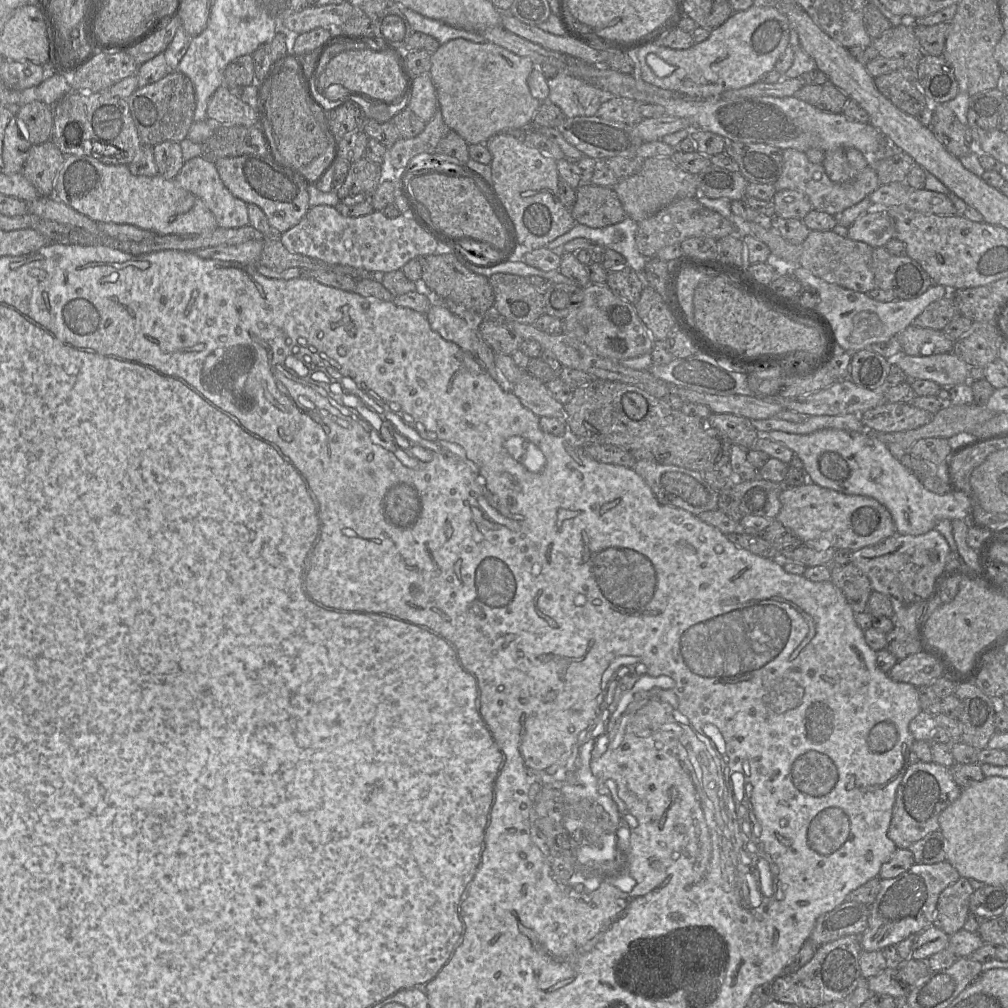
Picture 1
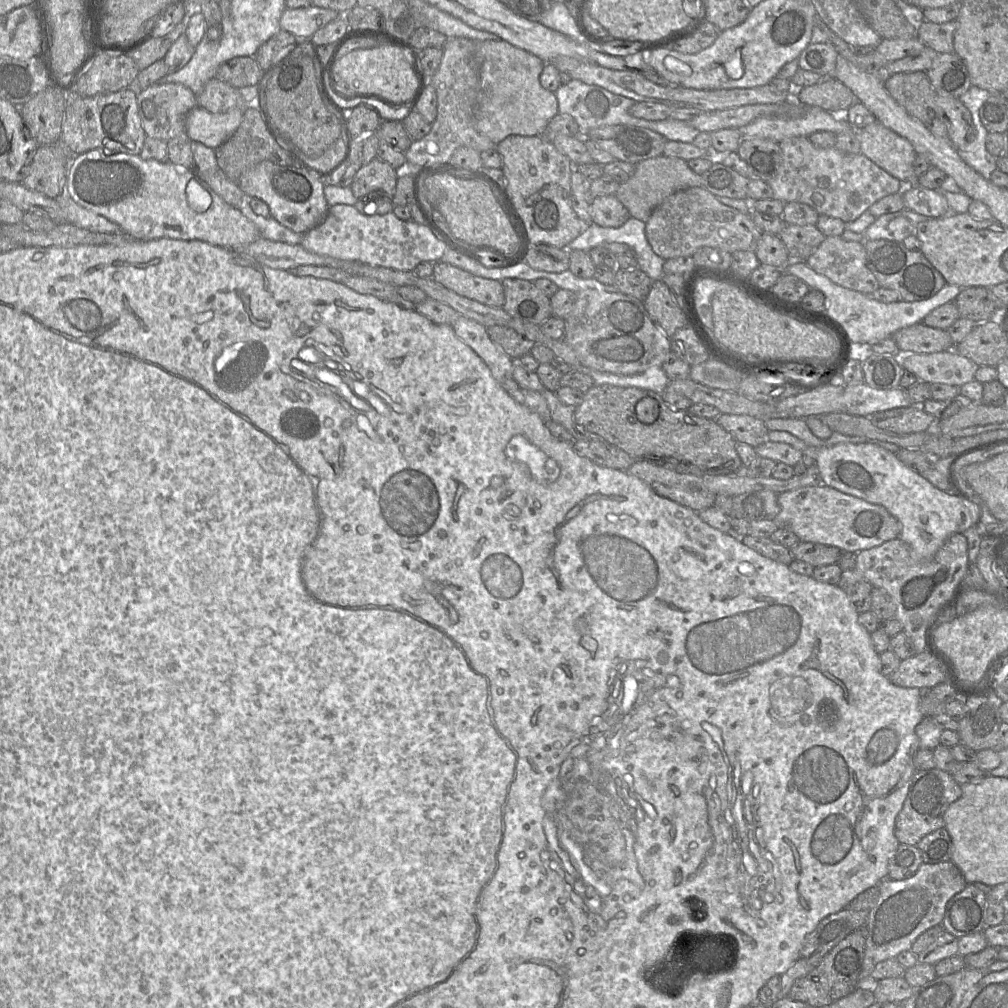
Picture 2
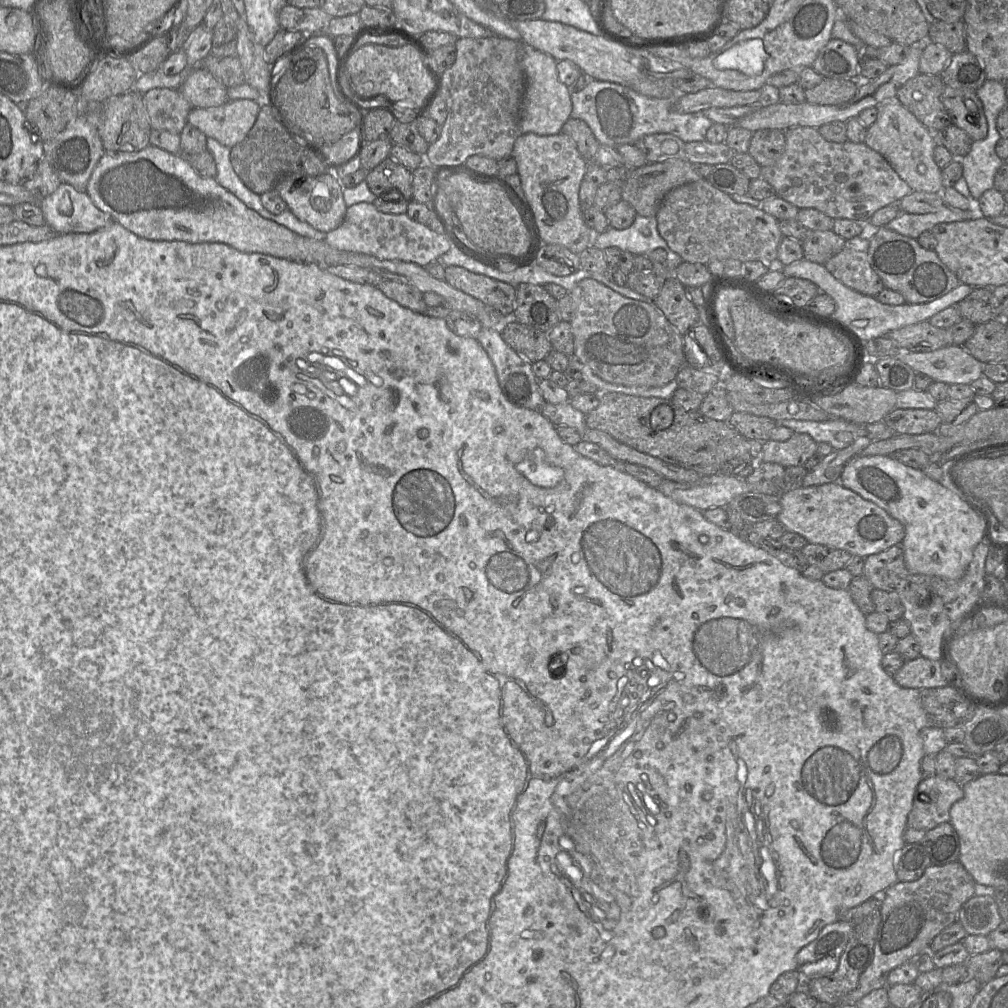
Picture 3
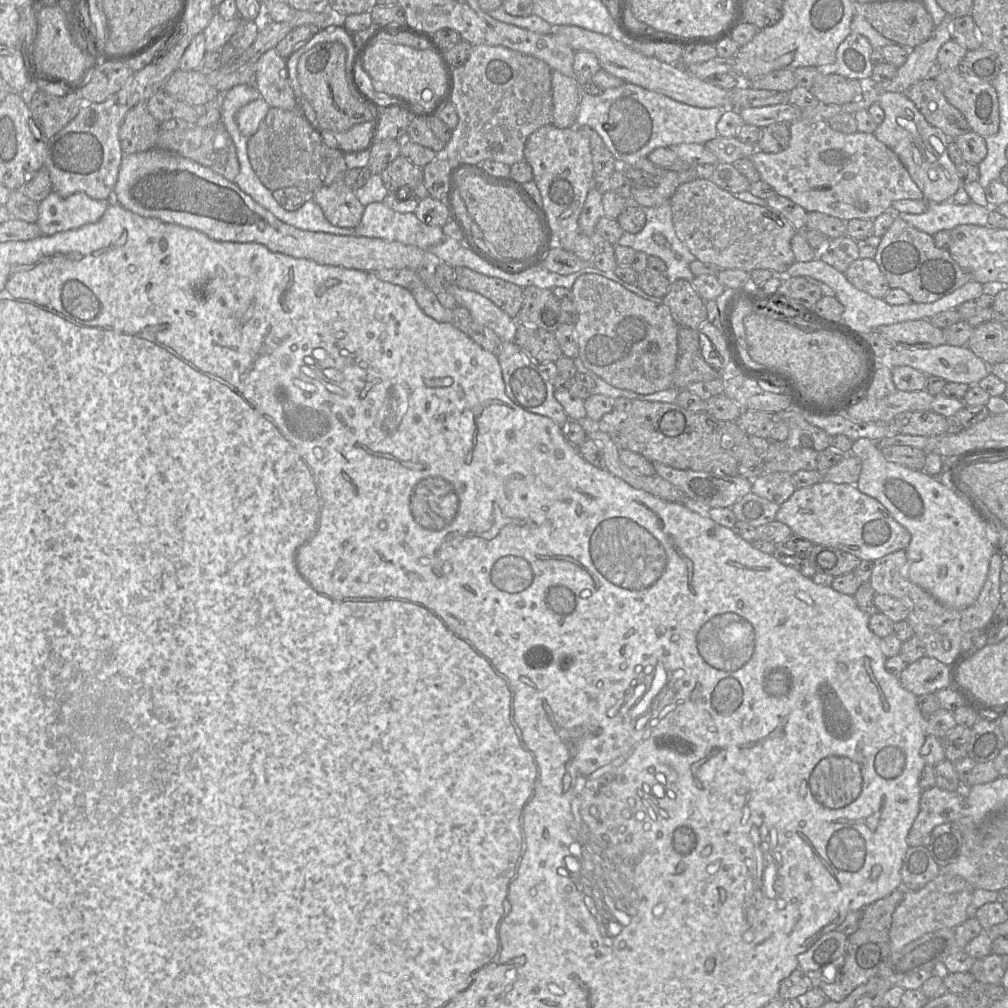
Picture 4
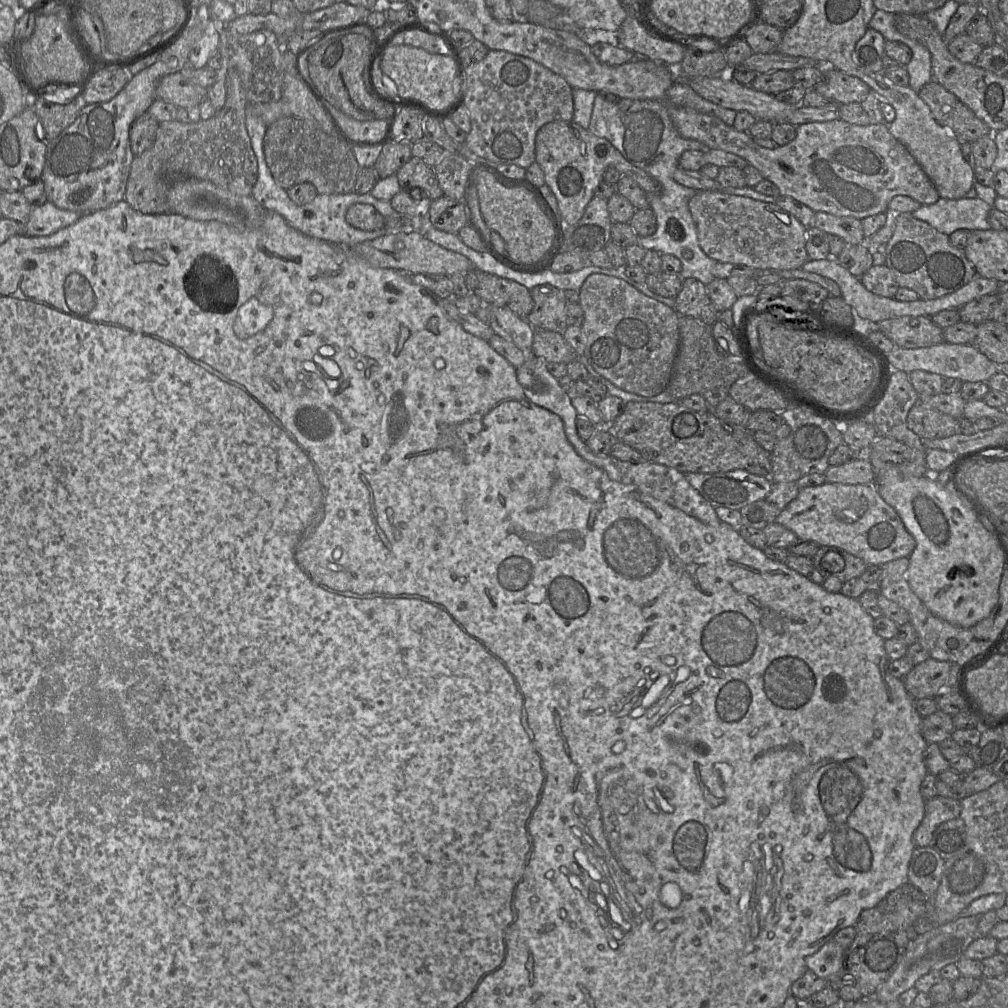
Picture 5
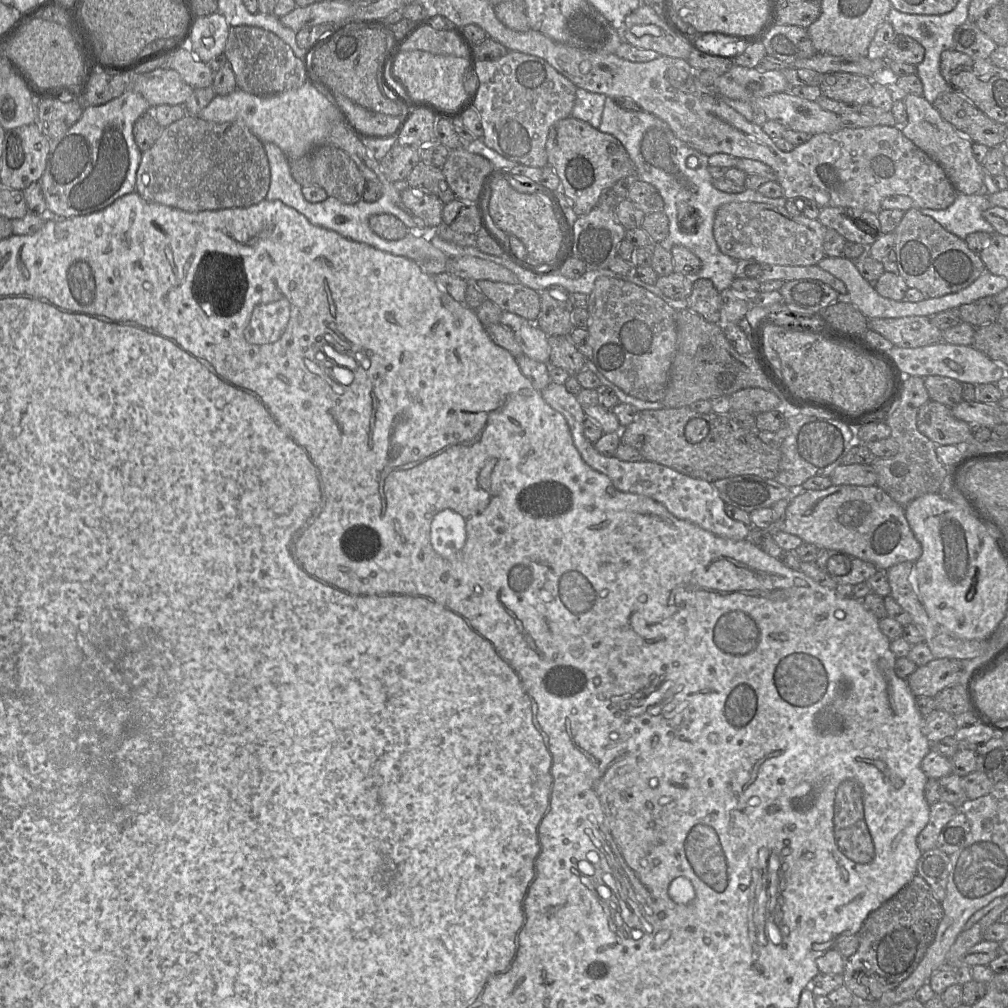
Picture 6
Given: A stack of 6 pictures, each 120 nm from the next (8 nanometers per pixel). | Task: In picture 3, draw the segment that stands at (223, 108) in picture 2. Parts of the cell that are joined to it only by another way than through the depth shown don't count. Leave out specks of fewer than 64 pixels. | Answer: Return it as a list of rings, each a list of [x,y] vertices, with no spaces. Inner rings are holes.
[[[201,65],[191,69],[177,90],[193,108],[217,107],[229,100],[227,87]]]

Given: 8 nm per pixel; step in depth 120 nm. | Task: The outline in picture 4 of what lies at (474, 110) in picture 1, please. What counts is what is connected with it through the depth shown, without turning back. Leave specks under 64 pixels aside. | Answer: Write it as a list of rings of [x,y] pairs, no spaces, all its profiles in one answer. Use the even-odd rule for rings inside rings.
[[[552,71],[553,121],[557,128],[576,127],[579,111],[578,82],[558,71]]]

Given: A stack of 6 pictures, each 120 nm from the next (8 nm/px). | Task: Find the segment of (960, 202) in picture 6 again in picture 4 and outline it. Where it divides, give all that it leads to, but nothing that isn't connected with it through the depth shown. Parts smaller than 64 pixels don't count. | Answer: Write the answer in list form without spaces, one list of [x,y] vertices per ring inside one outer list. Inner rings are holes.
[[[953,201],[928,203],[928,209],[922,214],[900,213],[905,222],[931,236],[942,230],[951,231],[959,225],[988,225],[990,207],[983,207],[973,202],[966,205]]]

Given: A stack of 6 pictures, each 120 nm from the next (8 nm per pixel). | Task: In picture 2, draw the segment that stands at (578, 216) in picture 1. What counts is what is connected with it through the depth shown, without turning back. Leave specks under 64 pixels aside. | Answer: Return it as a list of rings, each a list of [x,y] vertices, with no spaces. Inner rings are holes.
[[[615,195],[592,198],[589,213],[592,222],[603,227],[618,228],[630,218],[629,211]]]

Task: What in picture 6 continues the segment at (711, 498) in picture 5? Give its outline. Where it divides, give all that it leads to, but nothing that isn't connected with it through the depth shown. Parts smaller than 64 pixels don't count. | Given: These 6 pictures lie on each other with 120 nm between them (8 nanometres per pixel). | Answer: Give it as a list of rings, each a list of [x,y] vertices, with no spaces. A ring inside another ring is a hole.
[[[738,475],[718,479],[712,483],[725,504],[730,504],[748,513],[771,508],[777,501],[790,498],[792,489],[776,479],[756,475]]]

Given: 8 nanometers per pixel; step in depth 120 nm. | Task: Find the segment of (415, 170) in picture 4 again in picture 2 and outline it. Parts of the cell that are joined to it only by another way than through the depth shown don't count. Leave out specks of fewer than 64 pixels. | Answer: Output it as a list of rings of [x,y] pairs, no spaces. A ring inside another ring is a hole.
[[[375,158],[358,169],[350,187],[358,199],[377,196],[392,201],[400,172],[387,162]]]

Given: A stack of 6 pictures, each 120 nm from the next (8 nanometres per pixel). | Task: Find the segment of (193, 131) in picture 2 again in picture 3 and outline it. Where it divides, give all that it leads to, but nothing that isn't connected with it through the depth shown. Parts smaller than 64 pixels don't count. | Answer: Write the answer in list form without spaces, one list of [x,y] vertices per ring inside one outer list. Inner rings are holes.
[[[228,100],[217,107],[192,108],[187,123],[198,128],[208,138],[232,148],[247,136],[260,108],[261,101]]]

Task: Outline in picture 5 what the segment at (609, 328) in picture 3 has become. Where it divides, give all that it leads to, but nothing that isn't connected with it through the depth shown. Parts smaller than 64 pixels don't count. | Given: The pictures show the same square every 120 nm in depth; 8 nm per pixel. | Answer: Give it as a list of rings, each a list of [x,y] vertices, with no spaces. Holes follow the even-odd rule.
[[[590,274],[579,289],[578,304],[584,312],[584,356],[592,368],[616,387],[637,395],[652,397],[663,392],[671,378],[679,350],[679,314],[671,308],[614,276]]]

